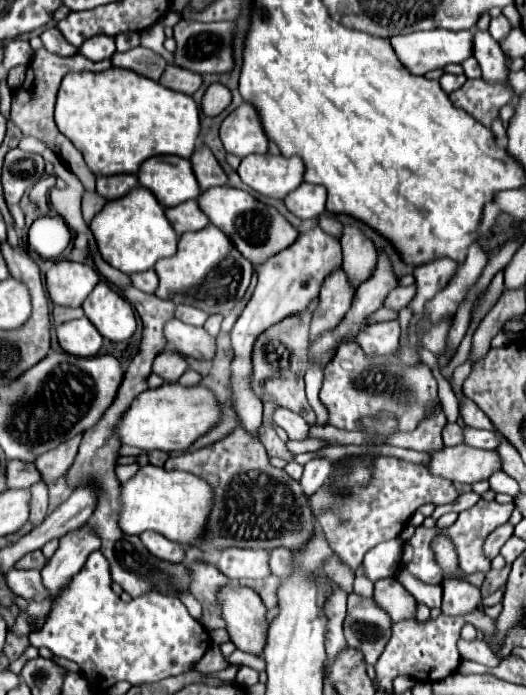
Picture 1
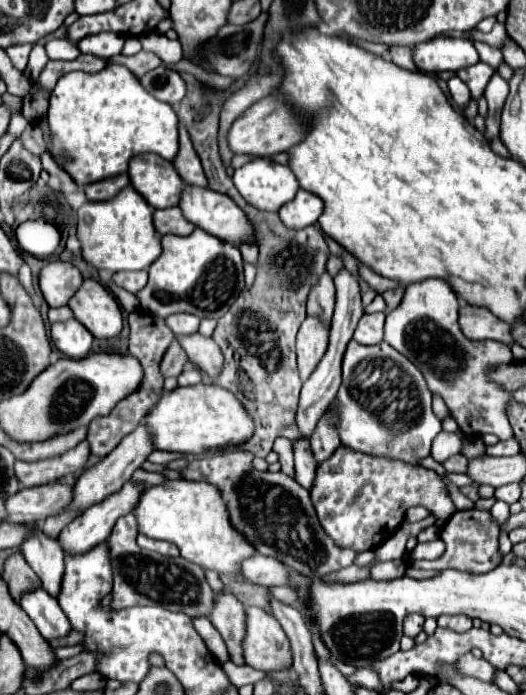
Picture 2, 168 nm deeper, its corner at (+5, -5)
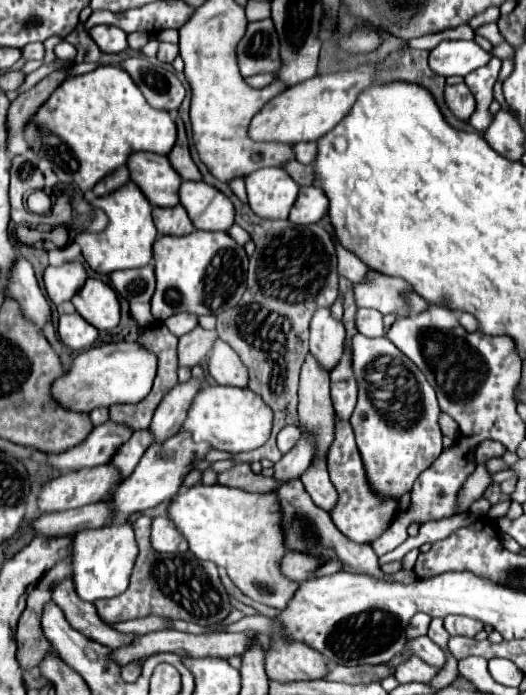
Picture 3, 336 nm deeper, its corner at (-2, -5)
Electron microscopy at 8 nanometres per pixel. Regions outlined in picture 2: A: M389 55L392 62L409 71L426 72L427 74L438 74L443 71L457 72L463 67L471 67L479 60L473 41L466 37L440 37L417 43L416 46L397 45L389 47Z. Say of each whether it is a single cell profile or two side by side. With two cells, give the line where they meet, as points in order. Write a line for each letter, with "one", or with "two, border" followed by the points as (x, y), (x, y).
A: two, border (413, 46), (412, 60), (421, 71)

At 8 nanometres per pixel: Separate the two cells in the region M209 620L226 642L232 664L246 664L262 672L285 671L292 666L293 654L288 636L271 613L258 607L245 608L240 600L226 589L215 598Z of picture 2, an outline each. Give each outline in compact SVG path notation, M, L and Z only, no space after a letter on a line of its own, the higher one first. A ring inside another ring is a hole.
M226 589L215 598L213 610L209 612L209 620L226 642L232 664L244 665L243 640L247 620L244 605Z
M247 607L243 652L245 664L262 672L290 669L293 664L288 636L271 613Z

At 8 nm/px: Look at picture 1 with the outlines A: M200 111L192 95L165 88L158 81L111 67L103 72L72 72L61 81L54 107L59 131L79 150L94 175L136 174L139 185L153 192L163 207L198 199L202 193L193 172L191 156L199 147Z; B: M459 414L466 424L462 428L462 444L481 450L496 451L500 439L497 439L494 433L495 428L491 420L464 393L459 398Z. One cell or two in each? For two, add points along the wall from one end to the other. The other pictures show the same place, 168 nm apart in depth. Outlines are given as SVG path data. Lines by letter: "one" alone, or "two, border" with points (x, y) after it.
A: two, border (189, 159), (173, 154), (153, 155), (139, 166), (136, 171), (137, 174)
B: two, border (466, 425), (480, 428), (493, 431)

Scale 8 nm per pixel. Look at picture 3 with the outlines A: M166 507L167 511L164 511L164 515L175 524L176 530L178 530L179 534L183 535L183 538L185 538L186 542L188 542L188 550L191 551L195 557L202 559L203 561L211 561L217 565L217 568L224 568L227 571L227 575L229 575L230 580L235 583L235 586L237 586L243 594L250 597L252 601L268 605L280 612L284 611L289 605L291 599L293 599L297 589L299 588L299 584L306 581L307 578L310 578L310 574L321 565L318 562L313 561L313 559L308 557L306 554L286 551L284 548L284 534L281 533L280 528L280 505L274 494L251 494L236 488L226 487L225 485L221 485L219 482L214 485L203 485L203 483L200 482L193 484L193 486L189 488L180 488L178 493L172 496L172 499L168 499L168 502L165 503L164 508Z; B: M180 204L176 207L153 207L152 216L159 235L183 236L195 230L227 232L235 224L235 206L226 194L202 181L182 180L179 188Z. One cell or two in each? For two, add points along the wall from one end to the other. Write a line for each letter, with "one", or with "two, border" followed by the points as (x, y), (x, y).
A: two, border (287, 551), (277, 561), (277, 568), (284, 577), (294, 580), (298, 584)
B: two, border (179, 204), (186, 211), (195, 229)

